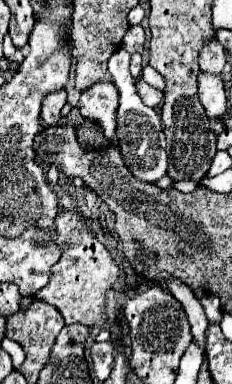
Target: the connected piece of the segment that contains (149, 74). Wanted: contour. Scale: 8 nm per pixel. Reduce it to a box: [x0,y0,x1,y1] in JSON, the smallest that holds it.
[142,66,166,90]

